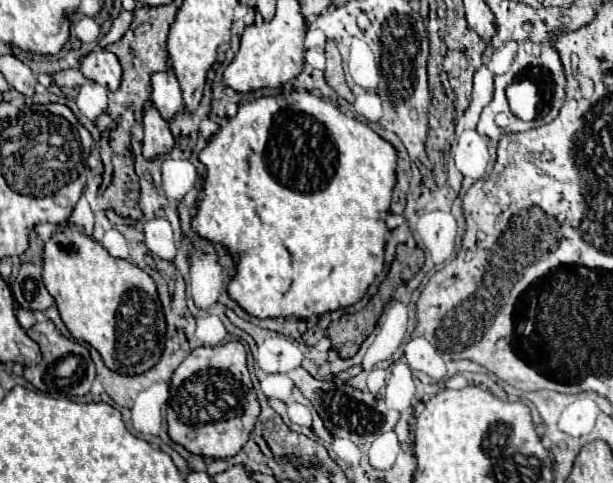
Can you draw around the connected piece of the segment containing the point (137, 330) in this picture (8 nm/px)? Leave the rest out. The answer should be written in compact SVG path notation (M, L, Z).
M64 228L64 232L56 232L54 236L50 236L46 242L44 242L44 272L42 272L42 280L44 280L44 286L48 288L48 292L56 298L56 304L58 304L58 310L60 310L60 316L66 324L66 328L70 330L70 334L76 338L76 340L84 340L88 342L90 346L94 346L102 358L104 358L104 364L116 372L146 372L148 368L152 368L160 356L162 356L162 350L164 350L164 336L166 336L166 324L164 324L164 312L162 312L162 304L158 300L158 294L156 294L156 286L154 286L154 280L138 266L130 264L128 260L122 260L122 258L114 258L108 254L108 250L102 248L100 242L96 242L92 236L88 234L82 234L78 230L72 230L72 228Z

